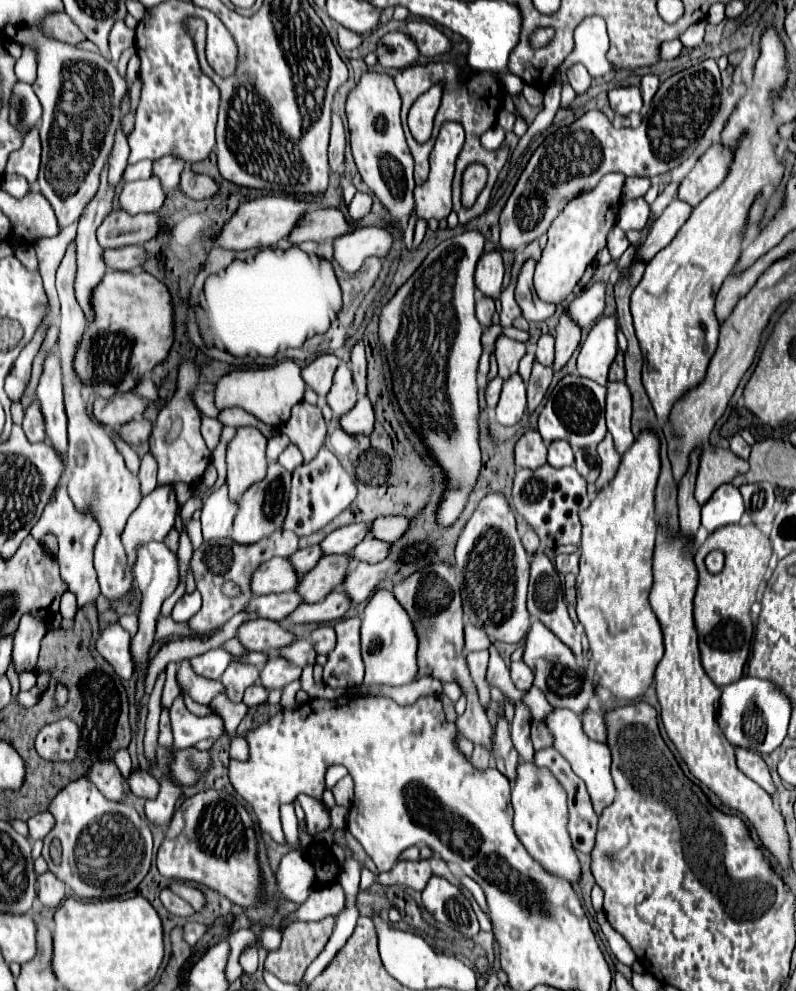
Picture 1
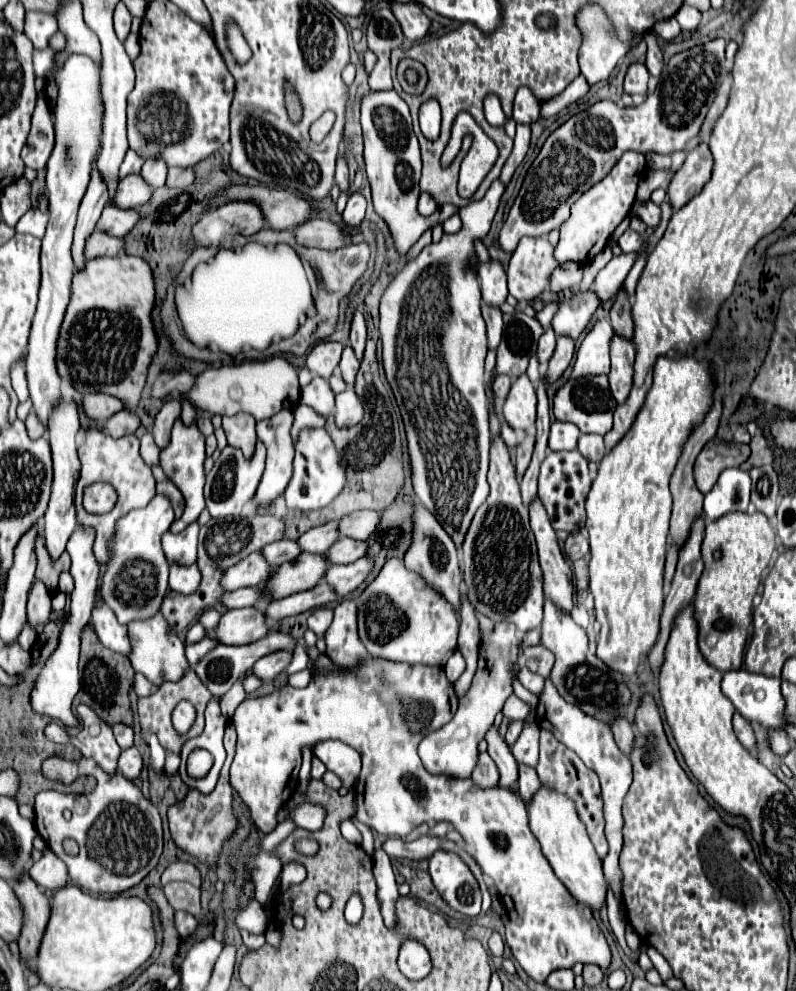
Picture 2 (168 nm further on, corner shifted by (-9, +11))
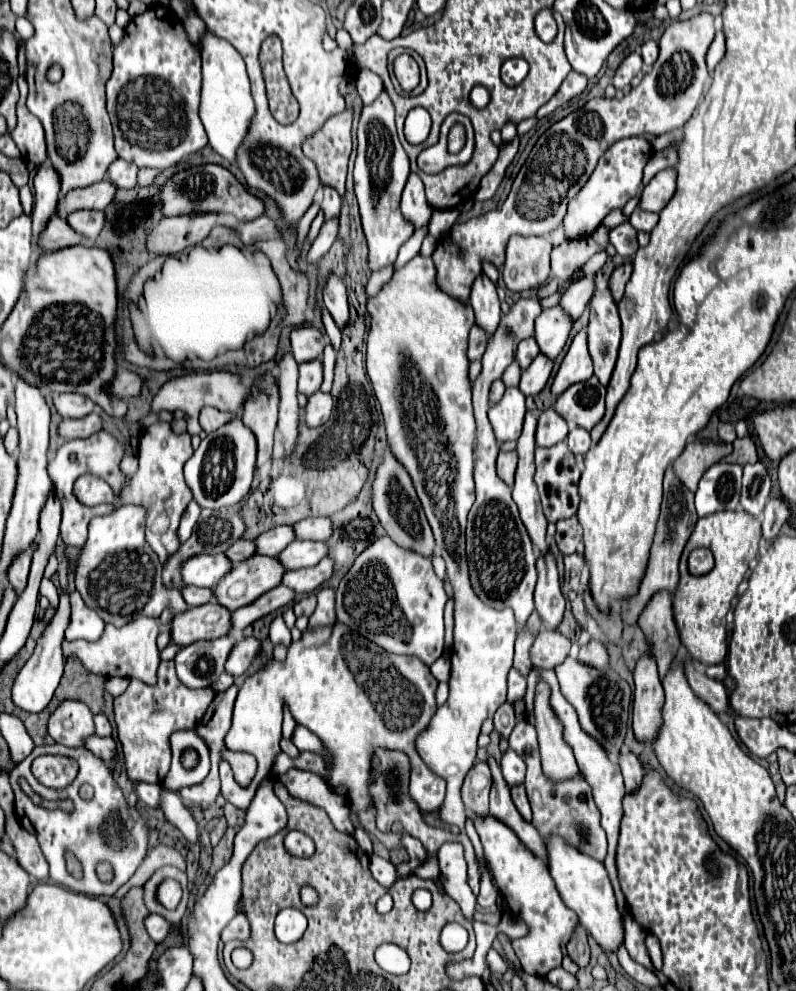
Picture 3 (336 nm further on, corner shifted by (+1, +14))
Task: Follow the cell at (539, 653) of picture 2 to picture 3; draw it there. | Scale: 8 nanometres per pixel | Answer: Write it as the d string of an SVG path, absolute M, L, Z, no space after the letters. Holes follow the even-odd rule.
M540 632L530 648L530 660L534 668L550 670L558 666L570 652L570 640L560 632Z

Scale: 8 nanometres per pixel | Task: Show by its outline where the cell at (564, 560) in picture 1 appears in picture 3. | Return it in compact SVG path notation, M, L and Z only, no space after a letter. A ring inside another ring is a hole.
M572 516L568 520L560 520L556 524L556 544L562 554L576 552L580 542L582 542L582 530L580 530L576 516Z

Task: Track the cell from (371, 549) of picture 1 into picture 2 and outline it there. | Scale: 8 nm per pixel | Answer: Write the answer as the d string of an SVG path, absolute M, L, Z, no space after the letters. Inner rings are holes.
M340 537L340 541L334 541L334 545L324 553L328 563L352 563L360 557L364 557L364 541L352 541L348 537Z

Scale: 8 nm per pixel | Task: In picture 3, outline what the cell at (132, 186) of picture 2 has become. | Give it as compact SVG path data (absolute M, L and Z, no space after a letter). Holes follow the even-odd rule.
M108 178L98 182L96 186L88 186L88 188L80 188L80 190L72 190L64 200L60 198L58 208L62 208L64 212L74 212L74 210L104 210L110 200L114 200L116 194L116 186L114 182L110 182Z

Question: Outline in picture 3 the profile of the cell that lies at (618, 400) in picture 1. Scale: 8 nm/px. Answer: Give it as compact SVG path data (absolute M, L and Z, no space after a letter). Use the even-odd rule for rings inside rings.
M598 288L590 302L588 346L594 362L594 374L602 386L608 386L620 346L620 318L618 306L606 288Z

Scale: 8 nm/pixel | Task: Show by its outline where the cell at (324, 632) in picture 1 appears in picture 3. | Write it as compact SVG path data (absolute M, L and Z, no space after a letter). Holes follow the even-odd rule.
M310 594L308 598L302 598L300 602L294 604L294 614L296 616L310 616L314 612L314 606L316 606L316 596Z

